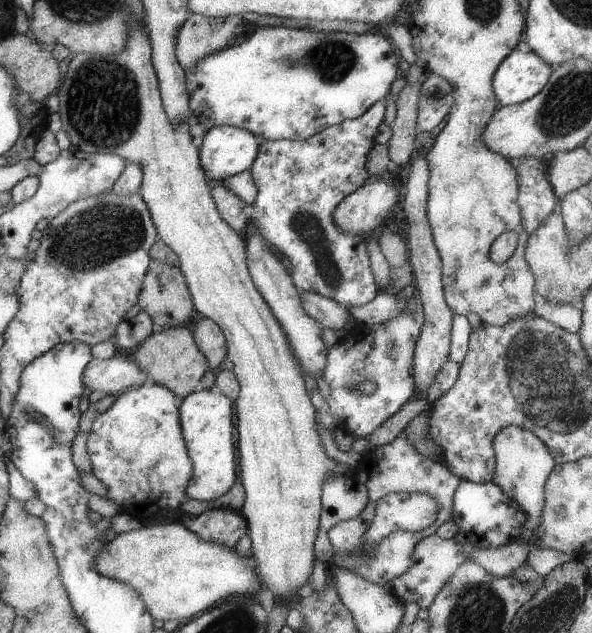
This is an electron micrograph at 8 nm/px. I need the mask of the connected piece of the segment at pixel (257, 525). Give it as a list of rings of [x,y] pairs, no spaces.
[[[131,17],[131,19],[129,19],[129,21],[127,21],[127,23],[129,23],[129,39],[127,40],[127,43],[125,43],[125,47],[123,47],[123,49],[121,49],[121,51],[119,51],[119,53],[117,53],[117,55],[108,55],[108,56],[98,55],[98,56],[96,56],[96,55],[91,55],[89,53],[85,53],[85,54],[79,53],[79,54],[75,55],[75,57],[73,57],[72,61],[69,61],[69,65],[67,65],[67,68],[66,68],[67,73],[65,73],[65,75],[63,76],[63,81],[61,81],[61,85],[59,85],[59,89],[57,89],[56,95],[57,95],[57,97],[59,97],[59,108],[57,109],[56,113],[59,114],[59,118],[61,119],[61,130],[67,134],[67,137],[70,140],[70,147],[71,148],[79,149],[80,151],[83,151],[84,153],[91,153],[91,154],[101,153],[101,154],[119,155],[119,157],[123,157],[123,159],[125,159],[126,163],[129,163],[129,162],[130,163],[137,163],[137,165],[139,165],[141,167],[141,170],[143,171],[143,180],[141,181],[140,189],[138,191],[140,193],[140,197],[144,199],[145,206],[148,207],[149,214],[152,217],[153,226],[156,227],[157,239],[160,240],[164,245],[167,245],[167,247],[169,247],[169,249],[171,249],[171,251],[173,251],[173,253],[175,253],[175,255],[177,255],[177,259],[179,261],[178,269],[181,271],[181,274],[183,275],[183,278],[185,279],[187,288],[189,289],[189,292],[190,292],[190,295],[192,298],[193,306],[195,307],[197,312],[201,313],[201,315],[203,315],[203,317],[211,319],[211,321],[215,321],[217,323],[217,325],[219,325],[221,327],[221,331],[223,331],[223,334],[225,335],[225,340],[228,342],[228,345],[229,345],[228,359],[233,364],[232,373],[233,373],[233,375],[235,375],[235,378],[237,379],[237,383],[239,385],[239,392],[237,395],[237,399],[235,399],[236,415],[237,415],[237,455],[239,455],[239,478],[238,479],[239,479],[239,482],[241,483],[241,486],[243,487],[243,490],[244,490],[244,501],[243,501],[243,506],[241,507],[240,513],[243,515],[245,522],[248,523],[247,533],[249,535],[249,540],[251,543],[250,551],[252,552],[252,557],[255,559],[255,563],[257,563],[257,575],[259,575],[259,579],[261,579],[261,583],[263,583],[263,588],[269,589],[269,591],[271,591],[271,593],[273,594],[274,599],[281,599],[281,601],[285,601],[285,599],[289,599],[289,597],[291,597],[291,595],[295,595],[295,593],[297,593],[297,589],[300,589],[301,587],[303,587],[303,585],[305,585],[305,583],[307,583],[307,581],[309,581],[309,575],[311,575],[311,567],[313,567],[313,559],[316,559],[316,557],[315,557],[315,540],[316,540],[317,529],[319,528],[319,520],[320,520],[321,485],[323,485],[323,481],[325,481],[325,479],[323,479],[323,477],[325,477],[325,475],[327,475],[327,473],[333,473],[333,475],[345,476],[345,471],[347,471],[347,469],[352,469],[353,472],[355,470],[354,470],[354,468],[349,467],[347,465],[337,463],[337,462],[333,461],[333,459],[329,459],[329,457],[327,457],[327,455],[325,455],[325,451],[323,451],[323,447],[321,447],[321,443],[319,443],[319,437],[317,437],[317,431],[315,431],[315,421],[313,421],[313,405],[311,405],[311,401],[309,401],[309,397],[307,397],[307,393],[305,393],[305,387],[303,387],[303,379],[301,379],[301,377],[303,377],[303,375],[301,375],[301,369],[299,369],[299,365],[296,363],[296,360],[293,358],[293,349],[291,349],[291,347],[289,347],[289,339],[287,338],[287,335],[285,335],[285,331],[283,329],[281,329],[281,323],[279,321],[277,321],[277,317],[275,317],[275,315],[273,315],[273,313],[272,313],[272,310],[269,309],[269,305],[267,302],[265,302],[263,295],[260,293],[259,290],[257,290],[256,283],[253,282],[252,275],[249,274],[249,271],[247,271],[248,251],[245,251],[245,247],[243,247],[243,241],[241,241],[241,237],[239,237],[239,235],[237,235],[237,231],[235,231],[235,229],[232,229],[232,227],[229,226],[228,223],[225,222],[224,219],[221,218],[220,214],[217,212],[216,203],[213,202],[212,195],[209,195],[209,187],[207,187],[207,177],[205,177],[205,171],[203,169],[201,169],[201,163],[199,163],[199,153],[197,153],[197,149],[195,149],[195,147],[193,147],[193,143],[191,143],[191,139],[189,139],[189,133],[187,130],[188,129],[187,123],[177,123],[177,125],[169,125],[169,121],[167,121],[167,117],[165,117],[165,113],[163,113],[163,107],[161,105],[161,99],[160,99],[160,95],[159,95],[157,79],[155,77],[153,67],[151,67],[151,45],[150,45],[148,36],[146,35],[146,33],[143,33],[143,25],[141,25],[141,21],[139,21],[139,19],[137,19],[137,17]]]

